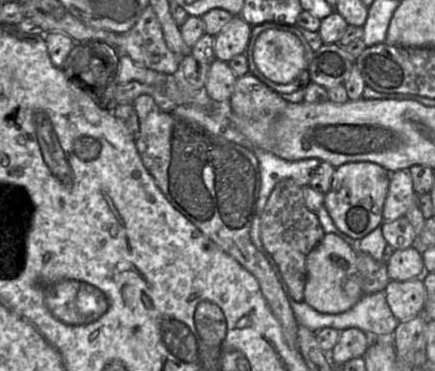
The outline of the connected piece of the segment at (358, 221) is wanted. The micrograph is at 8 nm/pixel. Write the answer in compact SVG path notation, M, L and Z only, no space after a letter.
M349 162L336 167L332 186L325 194L324 205L336 227L360 240L379 227L383 221L383 208L387 197L391 173L374 162Z

